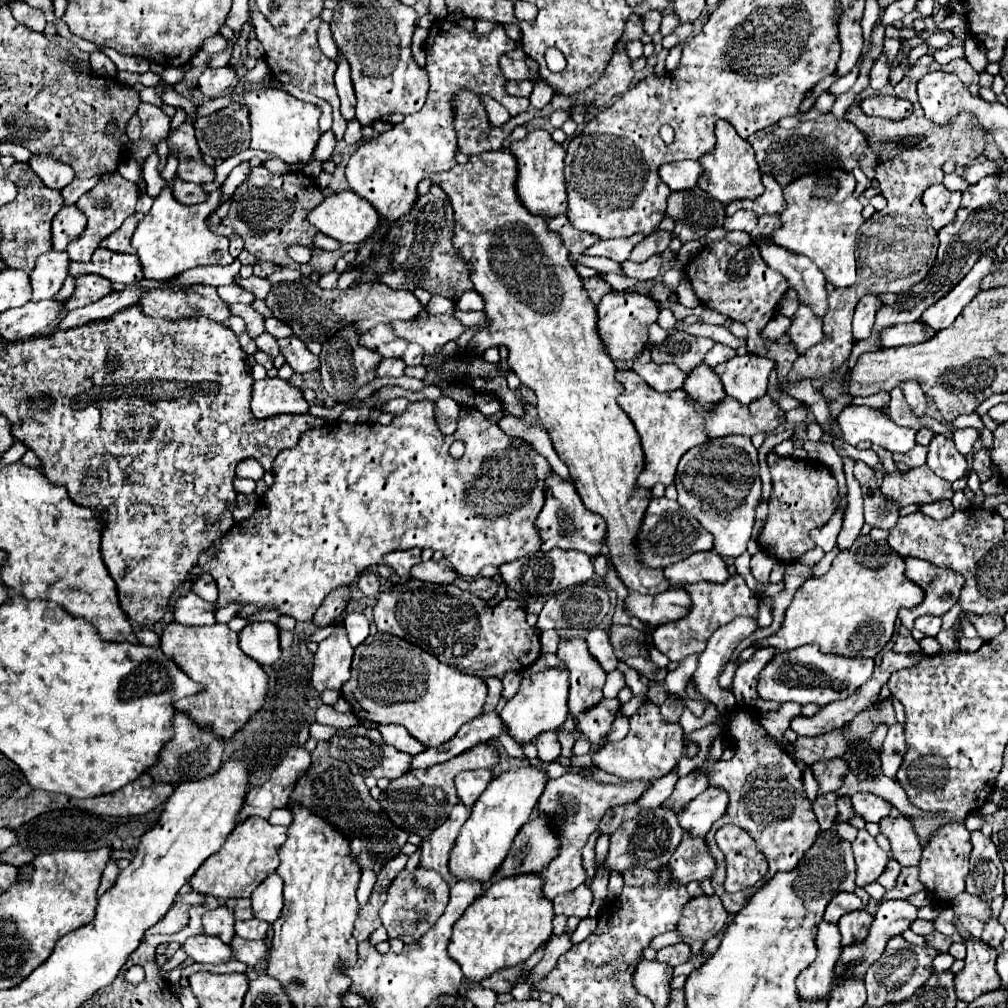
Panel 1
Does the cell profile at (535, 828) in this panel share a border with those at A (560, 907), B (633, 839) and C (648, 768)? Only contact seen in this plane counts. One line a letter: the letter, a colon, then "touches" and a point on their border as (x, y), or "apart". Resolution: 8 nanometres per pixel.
A: apart
B: apart
C: apart

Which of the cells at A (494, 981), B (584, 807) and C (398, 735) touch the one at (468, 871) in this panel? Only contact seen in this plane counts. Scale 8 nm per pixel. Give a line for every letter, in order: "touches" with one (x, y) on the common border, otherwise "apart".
A: apart
B: touches (542, 793)
C: apart

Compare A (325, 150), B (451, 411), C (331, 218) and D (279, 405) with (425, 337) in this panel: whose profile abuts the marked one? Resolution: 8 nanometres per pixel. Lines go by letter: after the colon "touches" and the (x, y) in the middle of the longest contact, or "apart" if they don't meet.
A: apart
B: apart
C: apart
D: apart

